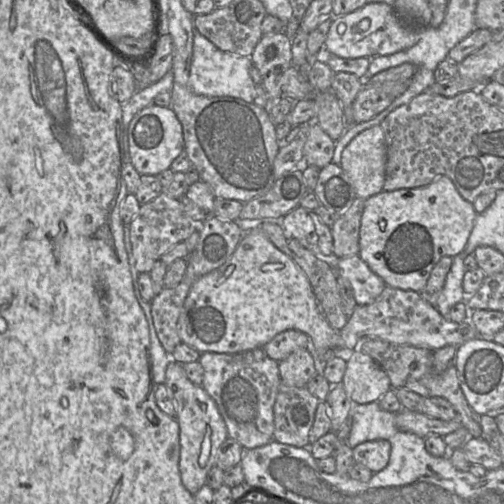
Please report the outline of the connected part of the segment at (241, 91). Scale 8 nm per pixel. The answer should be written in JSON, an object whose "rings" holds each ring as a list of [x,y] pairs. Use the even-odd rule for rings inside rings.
{"rings":[[[194,28],[189,72],[189,86],[193,93],[206,97],[234,97],[252,103],[255,98],[255,84],[249,75],[251,66],[250,57],[219,50]]]}

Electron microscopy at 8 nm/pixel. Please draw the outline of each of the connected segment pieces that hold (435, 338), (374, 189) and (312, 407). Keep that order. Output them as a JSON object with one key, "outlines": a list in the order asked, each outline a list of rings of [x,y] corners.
{"outlines":[[[[386,286],[370,304],[356,306],[346,325],[339,331],[342,348],[354,350],[361,340],[377,338],[393,344],[410,345],[431,350],[445,346],[460,346],[478,337],[473,323],[468,319],[455,323],[444,318],[438,310],[425,301],[420,292]]],[[[380,125],[360,132],[344,148],[341,168],[351,180],[357,198],[364,200],[383,191],[386,140]]],[[[281,383],[273,408],[273,439],[295,447],[309,448],[309,432],[319,402],[306,387]]]]}

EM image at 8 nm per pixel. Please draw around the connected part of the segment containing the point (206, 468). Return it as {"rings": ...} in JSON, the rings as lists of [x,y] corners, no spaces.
{"rings":[[[170,358],[165,372],[165,384],[172,391],[172,397],[177,407],[181,480],[184,487],[194,495],[206,484],[210,469],[216,466],[218,449],[227,439],[228,432],[214,400],[201,385],[195,385],[187,378],[182,364],[184,363],[172,361]]]}

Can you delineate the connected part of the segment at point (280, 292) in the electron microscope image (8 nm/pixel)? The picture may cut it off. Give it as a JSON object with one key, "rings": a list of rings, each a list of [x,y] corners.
{"rings":[[[254,227],[244,232],[234,253],[219,268],[199,278],[190,288],[177,321],[181,342],[200,353],[242,353],[263,348],[277,334],[299,330],[311,340],[311,349],[325,349],[325,343],[336,337],[336,331],[320,311],[313,288],[304,271]]]}

